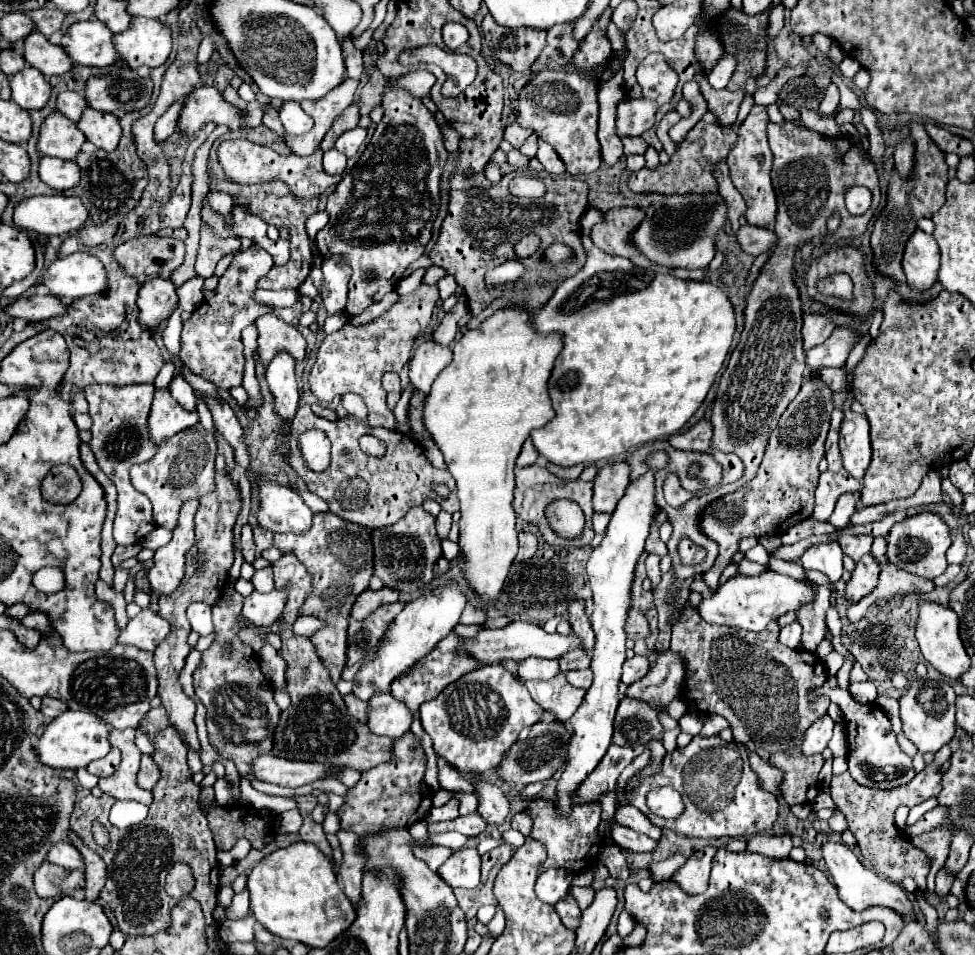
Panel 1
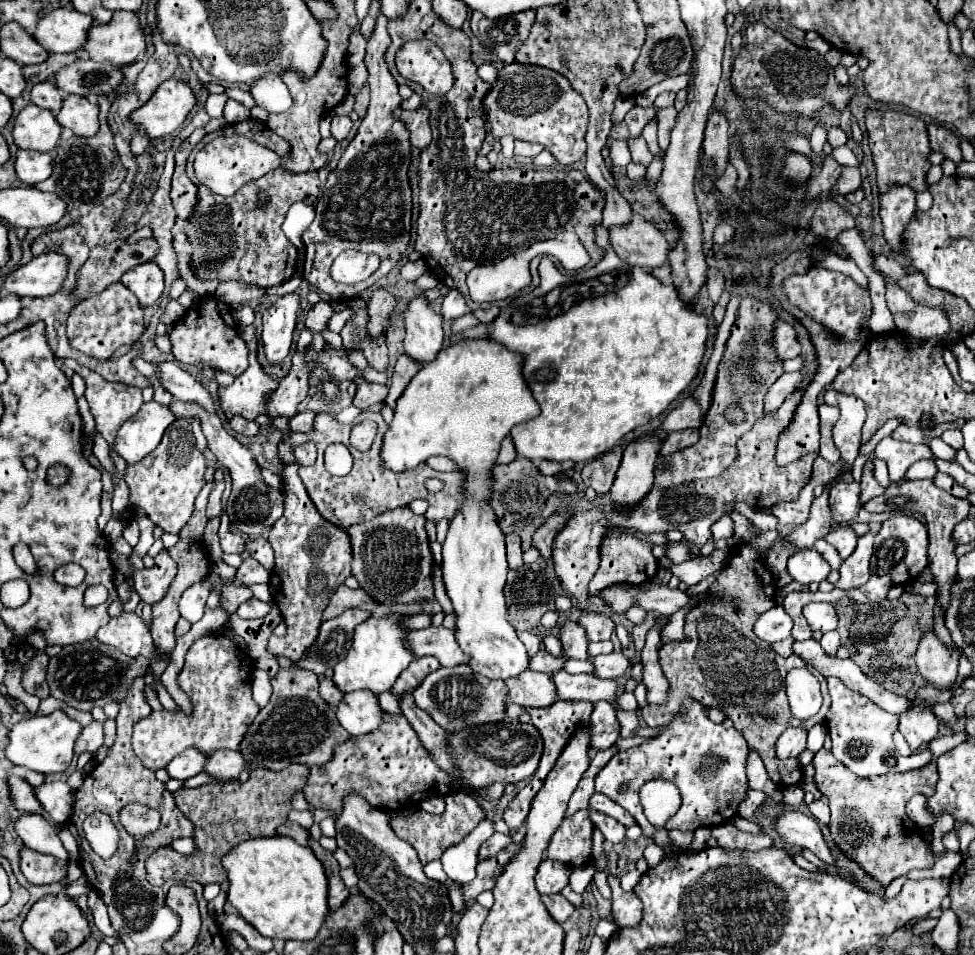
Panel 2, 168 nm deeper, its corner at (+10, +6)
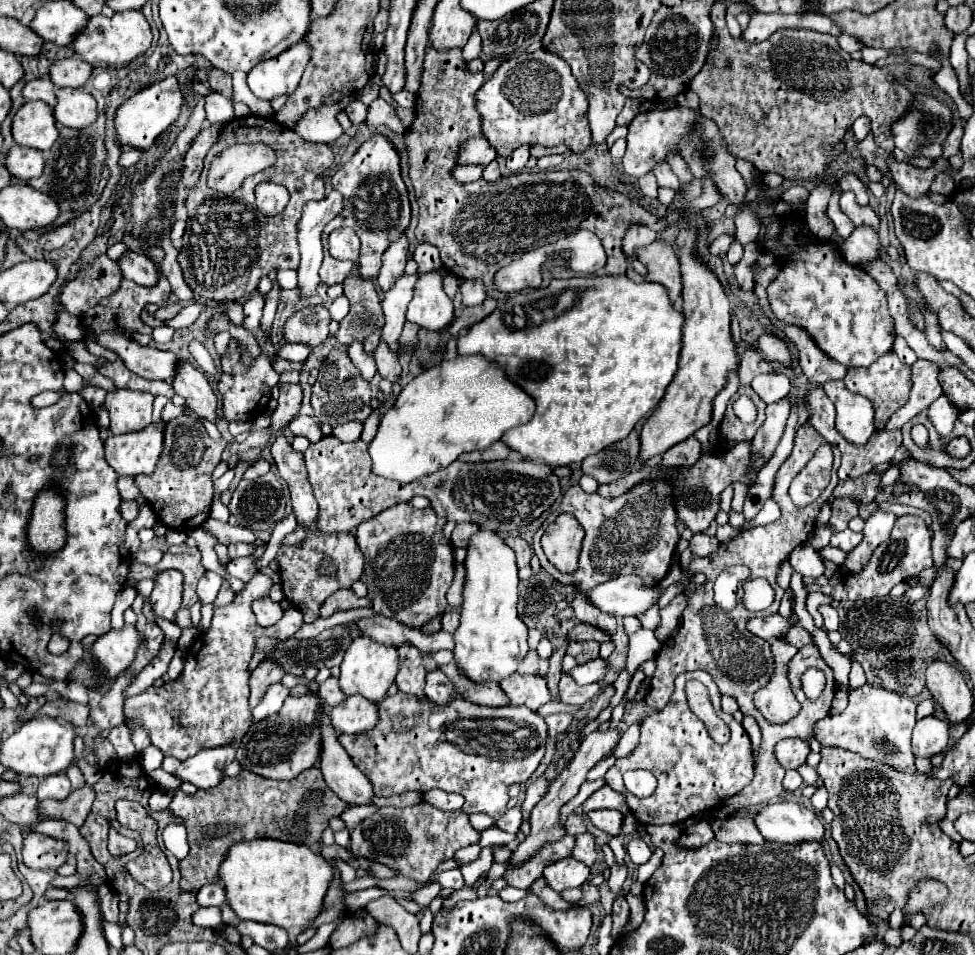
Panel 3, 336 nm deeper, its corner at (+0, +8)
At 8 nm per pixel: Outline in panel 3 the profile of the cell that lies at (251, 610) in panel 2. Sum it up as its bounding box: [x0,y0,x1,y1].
[252,597,284,627]

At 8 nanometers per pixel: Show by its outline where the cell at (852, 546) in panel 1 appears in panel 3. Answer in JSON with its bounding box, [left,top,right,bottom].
[830,529,862,553]

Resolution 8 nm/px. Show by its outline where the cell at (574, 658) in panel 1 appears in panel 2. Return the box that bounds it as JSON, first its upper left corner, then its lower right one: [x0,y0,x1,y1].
[530,649,566,673]

